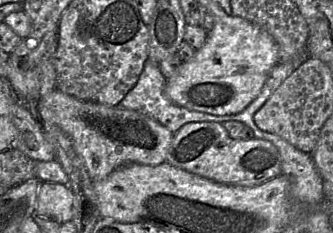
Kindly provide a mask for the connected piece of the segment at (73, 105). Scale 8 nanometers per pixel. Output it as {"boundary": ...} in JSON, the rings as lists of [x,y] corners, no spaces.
{"boundary":[[[57,88],[39,101],[38,112],[42,125],[56,125],[71,139],[93,182],[126,164],[160,165],[166,160],[174,136],[165,126],[141,112],[79,100]]]}

